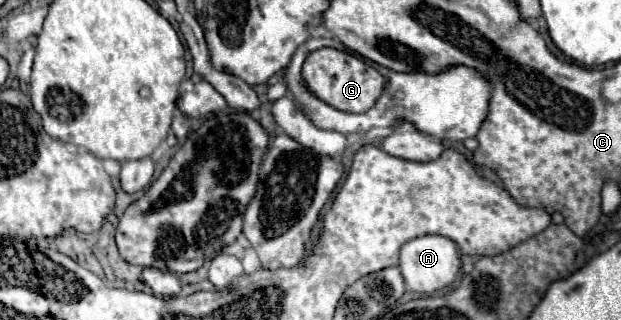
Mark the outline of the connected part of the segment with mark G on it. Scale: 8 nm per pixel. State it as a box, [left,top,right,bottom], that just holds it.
[302,49,384,113]

